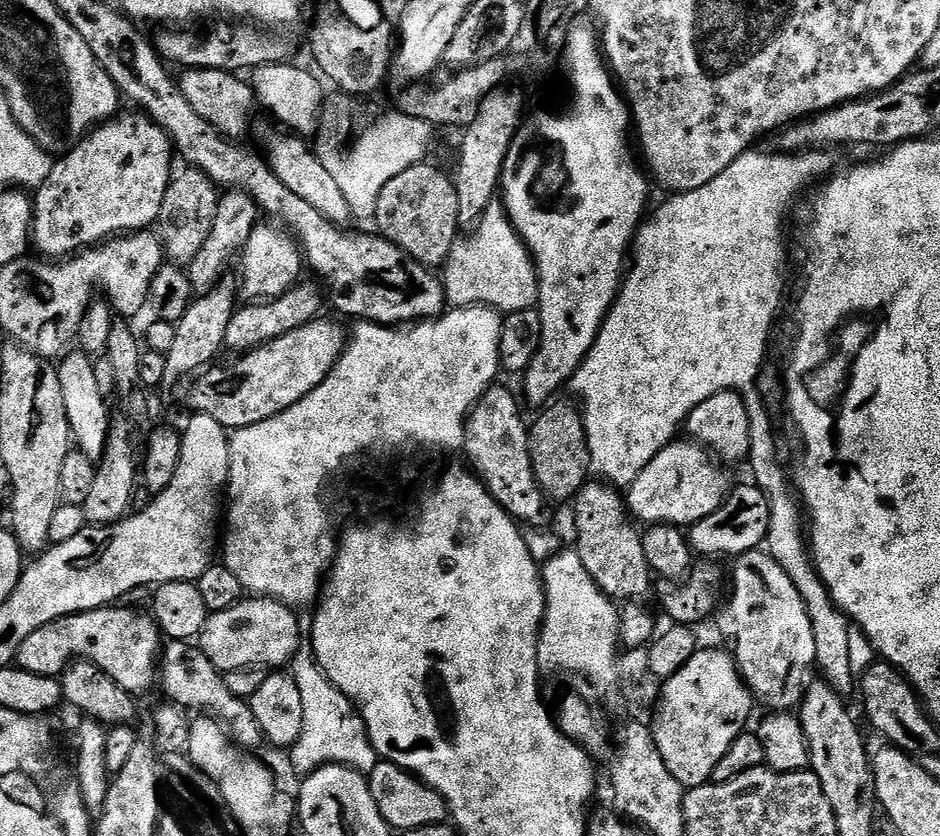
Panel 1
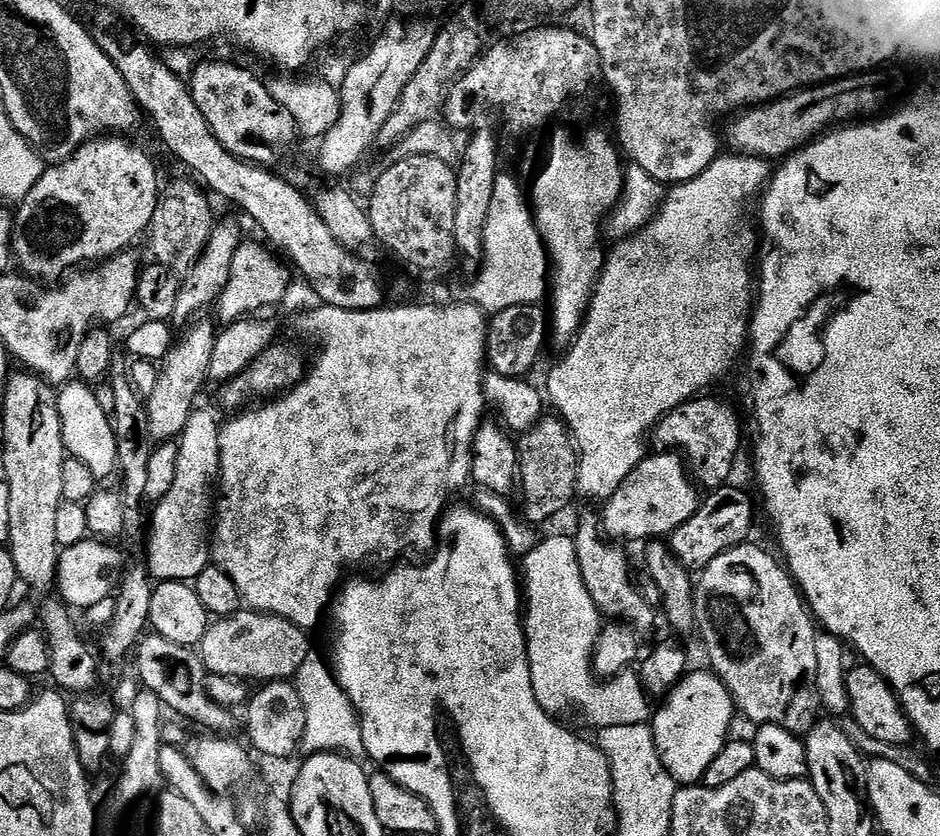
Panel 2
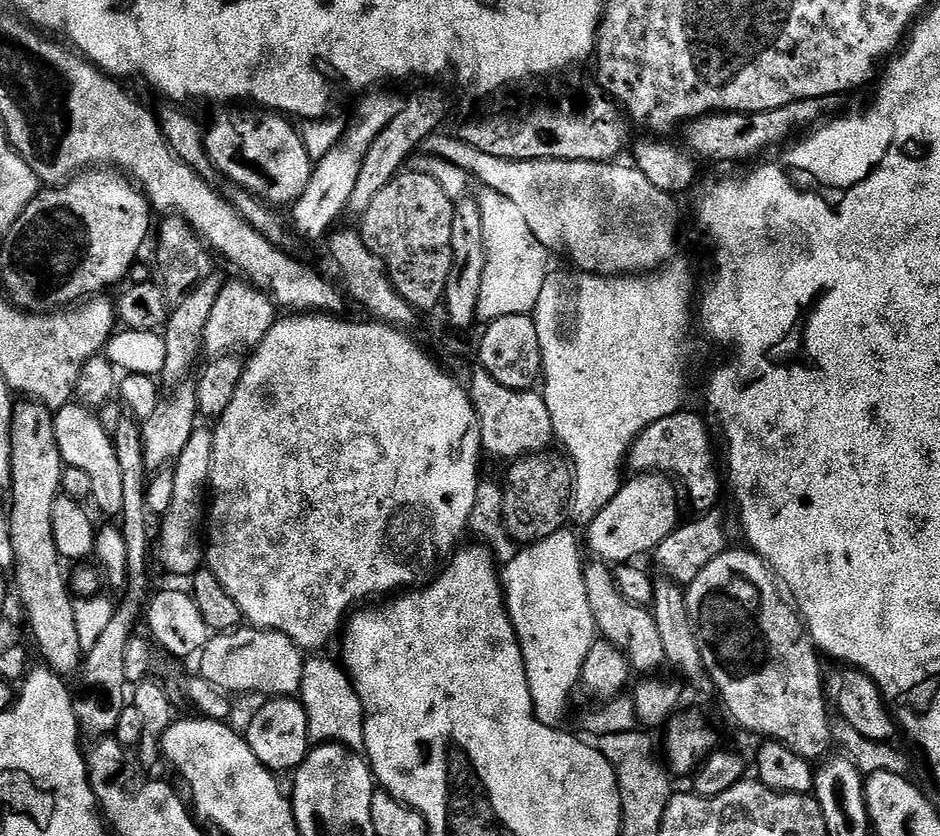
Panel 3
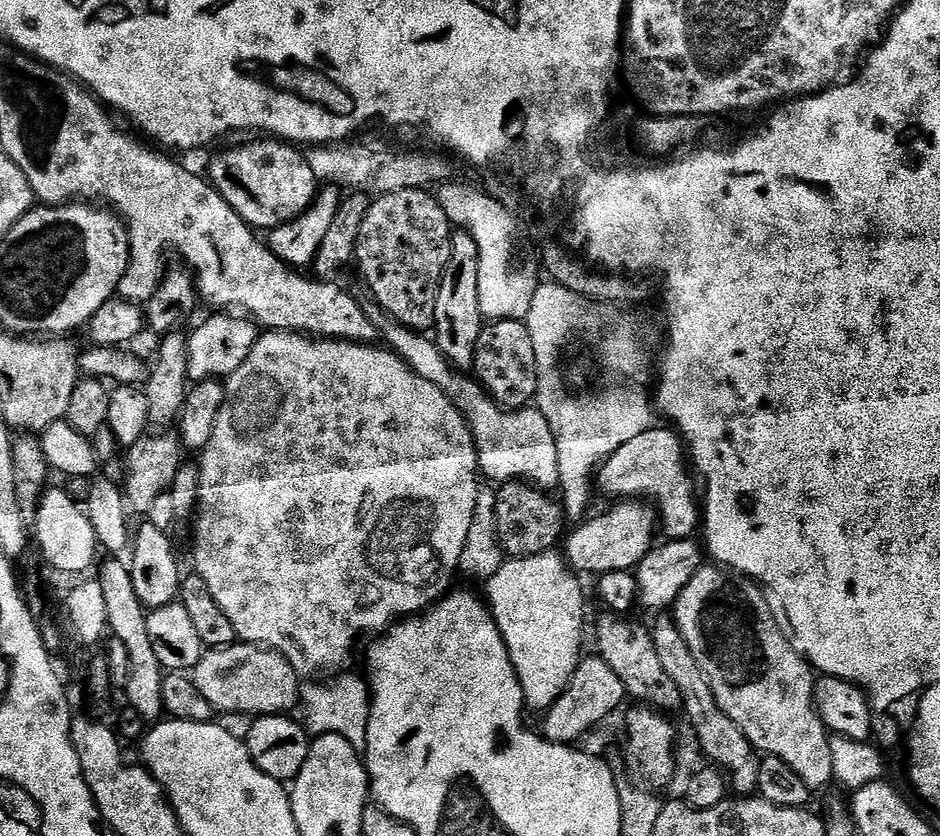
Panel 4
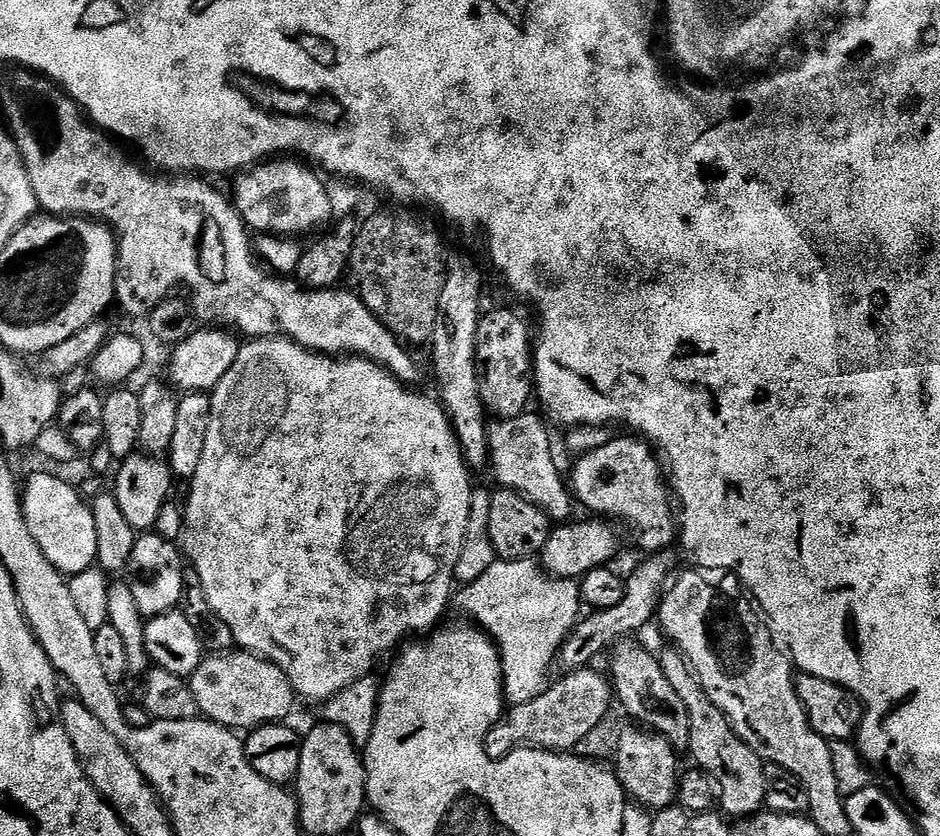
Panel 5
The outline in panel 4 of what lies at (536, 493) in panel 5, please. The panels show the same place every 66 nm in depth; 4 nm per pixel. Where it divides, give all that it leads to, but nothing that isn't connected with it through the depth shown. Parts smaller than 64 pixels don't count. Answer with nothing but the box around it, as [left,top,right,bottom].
[355,290,559,490]

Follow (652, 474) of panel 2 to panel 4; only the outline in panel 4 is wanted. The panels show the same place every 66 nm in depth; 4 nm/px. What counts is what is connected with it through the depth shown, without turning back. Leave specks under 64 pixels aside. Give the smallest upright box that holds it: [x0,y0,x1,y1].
[562,498,658,572]

